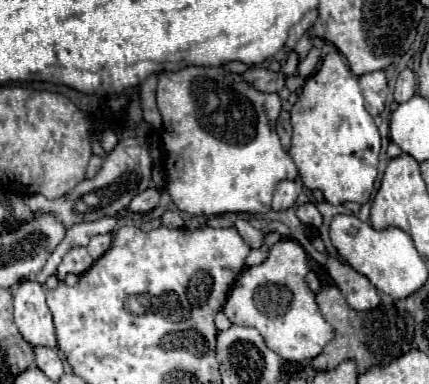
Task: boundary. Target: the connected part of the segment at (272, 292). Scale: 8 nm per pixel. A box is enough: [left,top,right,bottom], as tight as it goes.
[222,239,336,363]

